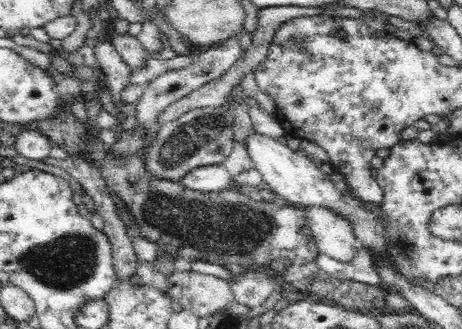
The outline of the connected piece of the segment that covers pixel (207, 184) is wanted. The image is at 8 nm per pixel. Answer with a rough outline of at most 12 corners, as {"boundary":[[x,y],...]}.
{"boundary":[[221,164],[196,167],[179,181],[202,193],[229,190],[233,177]]}

